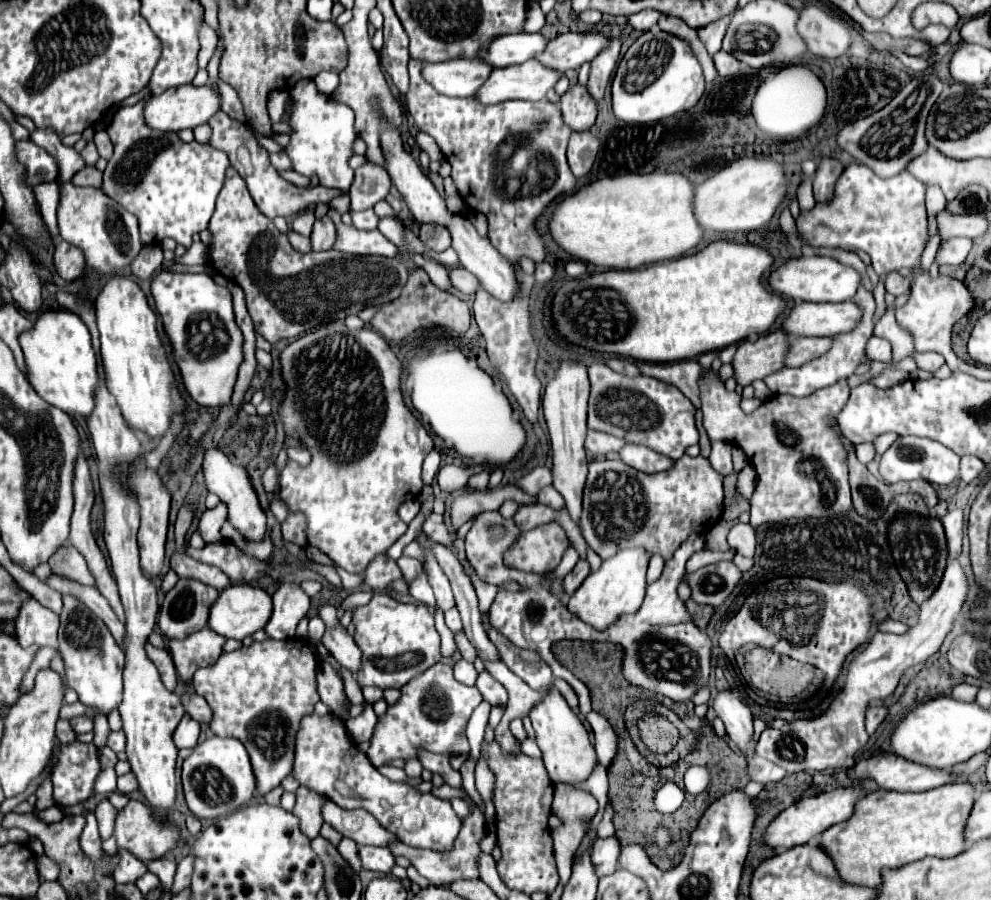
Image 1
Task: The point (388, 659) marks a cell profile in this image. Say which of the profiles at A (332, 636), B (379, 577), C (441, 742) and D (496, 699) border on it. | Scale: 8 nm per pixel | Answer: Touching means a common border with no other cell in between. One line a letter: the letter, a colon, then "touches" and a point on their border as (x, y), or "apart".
A: touches (361, 654)
B: touches (382, 592)
C: touches (421, 673)
D: apart

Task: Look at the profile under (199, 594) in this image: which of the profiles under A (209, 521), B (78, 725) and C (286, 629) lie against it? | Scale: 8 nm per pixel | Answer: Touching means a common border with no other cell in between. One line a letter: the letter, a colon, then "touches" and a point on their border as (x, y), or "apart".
A: apart
B: apart
C: apart

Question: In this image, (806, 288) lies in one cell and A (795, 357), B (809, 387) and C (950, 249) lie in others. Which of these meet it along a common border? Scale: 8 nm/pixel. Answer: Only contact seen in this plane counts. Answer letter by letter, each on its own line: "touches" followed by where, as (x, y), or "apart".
A: apart
B: touches (856, 292)
C: apart

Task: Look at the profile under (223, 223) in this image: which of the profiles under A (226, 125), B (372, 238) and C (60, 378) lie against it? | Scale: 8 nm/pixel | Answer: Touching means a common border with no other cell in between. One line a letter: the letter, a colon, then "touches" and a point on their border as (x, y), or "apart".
A: touches (249, 193)
B: touches (364, 255)
C: apart

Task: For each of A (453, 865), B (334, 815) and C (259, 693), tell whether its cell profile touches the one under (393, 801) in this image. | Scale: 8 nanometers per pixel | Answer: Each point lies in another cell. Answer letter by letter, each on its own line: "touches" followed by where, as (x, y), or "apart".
A: touches (430, 848)
B: touches (367, 812)
C: touches (294, 740)

